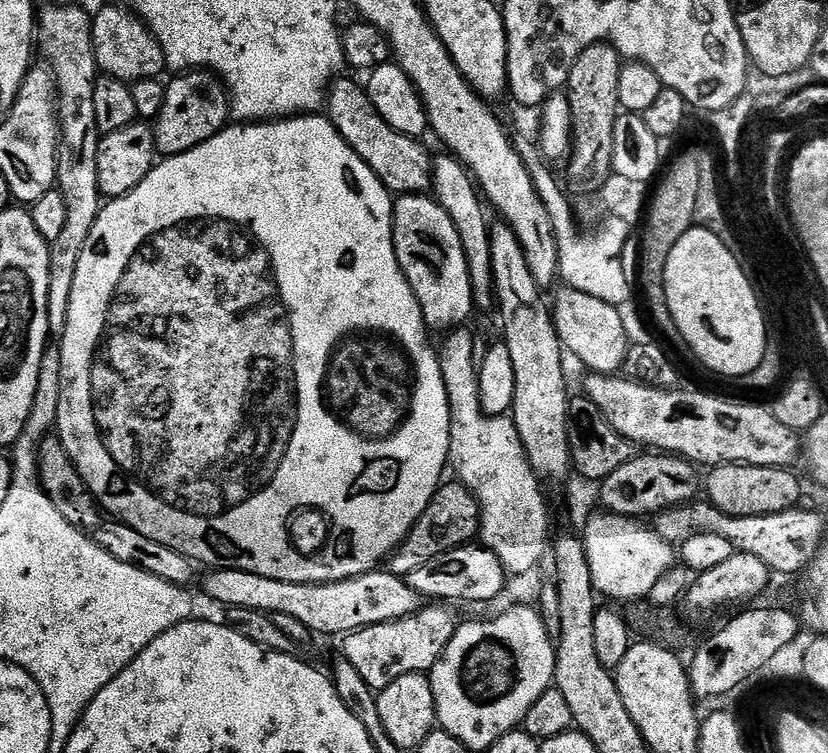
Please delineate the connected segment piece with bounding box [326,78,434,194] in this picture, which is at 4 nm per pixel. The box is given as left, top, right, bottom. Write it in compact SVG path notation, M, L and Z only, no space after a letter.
M337 78L330 85L326 115L338 134L374 170L374 174L393 194L424 194L432 187L433 153L428 153L414 136L398 134L374 110L367 91L352 80Z

